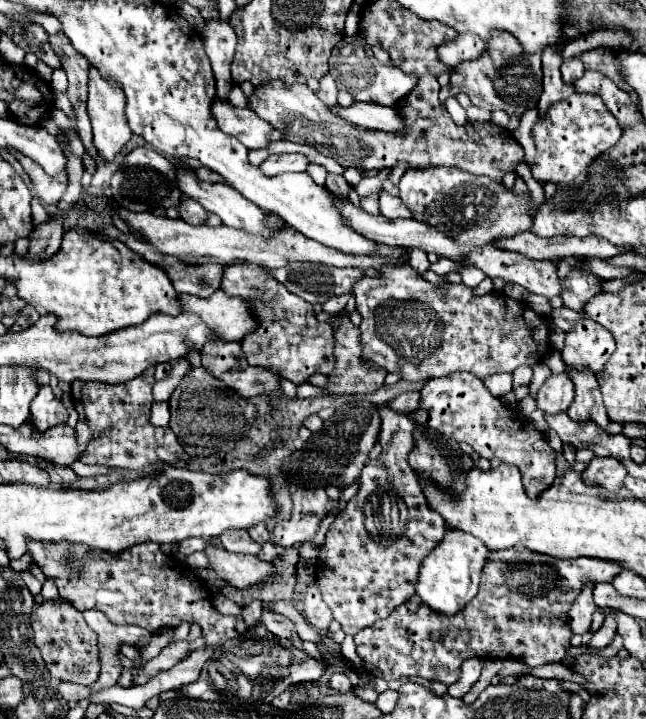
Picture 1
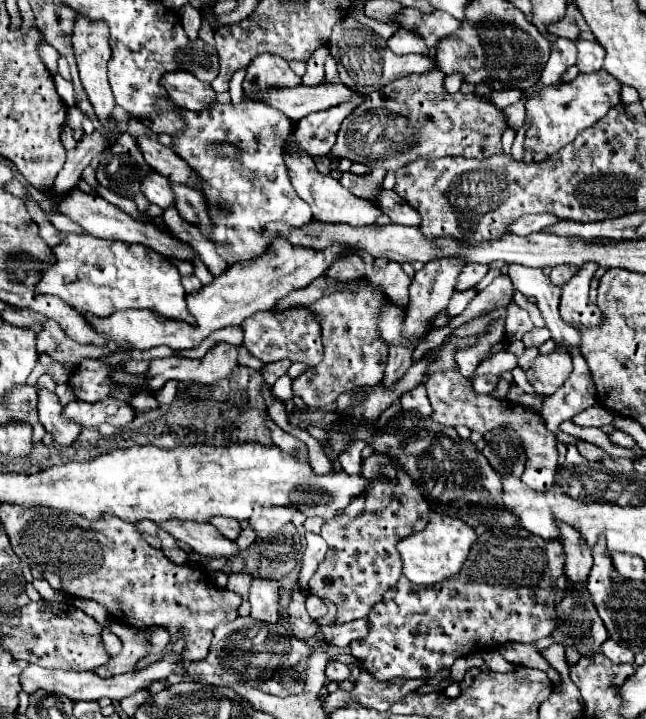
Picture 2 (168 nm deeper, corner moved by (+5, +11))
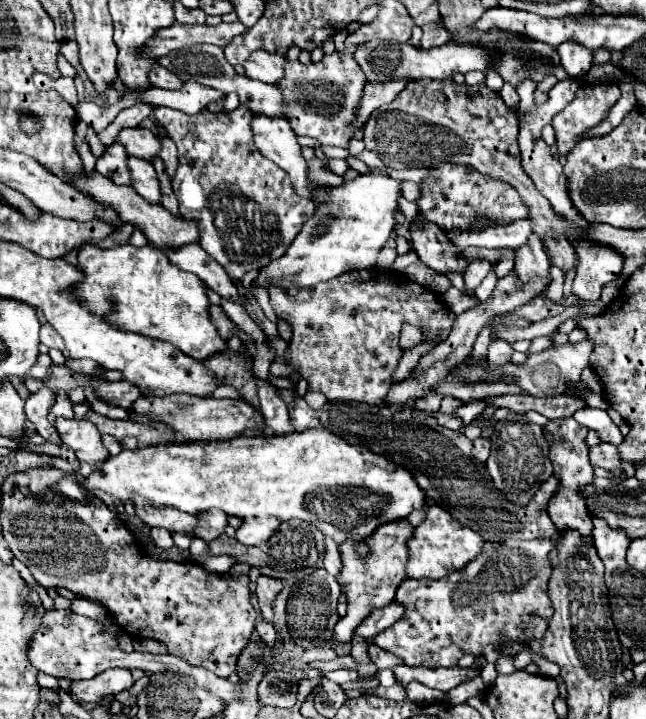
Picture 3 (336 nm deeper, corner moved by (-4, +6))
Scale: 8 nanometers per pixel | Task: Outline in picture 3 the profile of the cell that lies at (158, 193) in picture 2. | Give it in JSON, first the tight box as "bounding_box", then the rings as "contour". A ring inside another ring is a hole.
{"bounding_box":[128,156,162,202],"contour":[[[134,156],[128,160],[128,166],[132,172],[132,188],[148,202],[160,202],[162,190],[160,190],[160,182],[158,182],[154,166]]]}

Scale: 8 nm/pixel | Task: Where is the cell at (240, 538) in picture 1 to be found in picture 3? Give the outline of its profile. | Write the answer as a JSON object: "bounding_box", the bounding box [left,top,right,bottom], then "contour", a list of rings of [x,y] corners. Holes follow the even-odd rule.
{"bounding_box":[200,510,228,542],"contour":[[[208,510],[208,514],[200,514],[200,538],[206,542],[214,542],[224,528],[228,526],[228,516],[222,510]]]}

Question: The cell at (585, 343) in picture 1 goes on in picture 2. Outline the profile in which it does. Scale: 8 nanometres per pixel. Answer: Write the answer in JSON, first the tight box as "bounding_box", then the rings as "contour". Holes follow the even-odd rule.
{"bounding_box":[561,263,603,327],"contour":[[[589,263],[581,265],[579,271],[563,285],[561,295],[561,317],[565,323],[573,327],[599,327],[603,323],[601,311],[597,305],[587,303],[589,301],[589,283],[595,275],[599,265]]]}

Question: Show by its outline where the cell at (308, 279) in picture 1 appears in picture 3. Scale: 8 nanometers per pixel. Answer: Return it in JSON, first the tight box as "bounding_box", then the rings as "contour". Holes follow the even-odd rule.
{"bounding_box":[160,138,178,180],"contour":[[[162,138],[164,140],[164,152],[160,152],[160,158],[164,162],[164,168],[166,168],[166,176],[172,180],[174,172],[176,172],[176,166],[178,166],[178,154],[176,154],[176,146],[170,138]]]}

